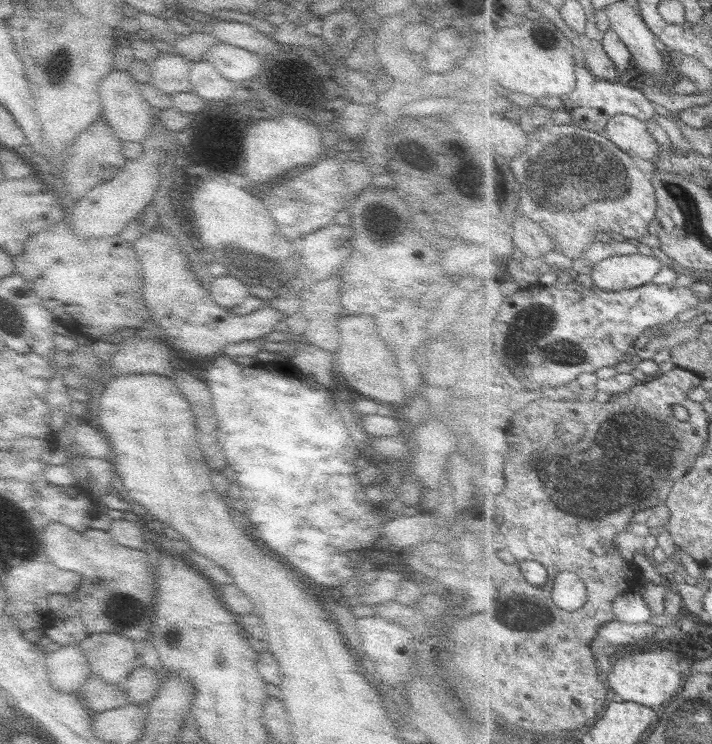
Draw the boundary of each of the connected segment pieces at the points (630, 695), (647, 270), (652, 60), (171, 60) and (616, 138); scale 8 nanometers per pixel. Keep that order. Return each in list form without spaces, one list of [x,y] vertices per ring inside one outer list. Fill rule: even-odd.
[[[658,650],[658,652],[644,652],[636,656],[628,656],[618,660],[610,666],[610,686],[614,692],[624,696],[628,702],[637,702],[644,706],[656,708],[666,706],[684,686],[682,664],[676,652],[672,650]]]
[[[641,253],[616,255],[595,265],[591,275],[597,288],[619,292],[654,282],[663,265],[658,257]]]
[[[626,2],[608,7],[612,20],[612,31],[618,31],[622,40],[630,47],[635,61],[647,76],[652,76],[657,85],[668,84],[668,66],[672,65],[658,35],[650,29],[638,10]]]
[[[161,53],[158,59],[149,62],[151,83],[165,95],[172,96],[177,92],[190,92],[193,84],[190,80],[193,62],[178,55]]]
[[[630,115],[615,116],[611,118],[604,135],[635,158],[640,157],[651,163],[661,159],[663,152],[658,140],[639,118]]]

